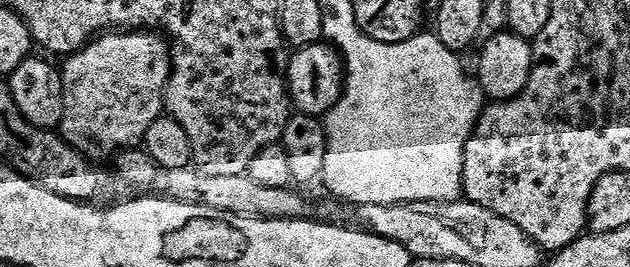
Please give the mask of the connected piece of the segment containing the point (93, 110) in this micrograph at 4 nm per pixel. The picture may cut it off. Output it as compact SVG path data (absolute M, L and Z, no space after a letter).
M148 29L110 31L96 36L81 51L67 56L62 63L62 74L66 109L58 128L59 134L89 159L100 161L103 160L103 155L112 157L119 152L139 148L150 125L161 118L165 110L164 91L172 75L170 43L163 34L153 33Z

